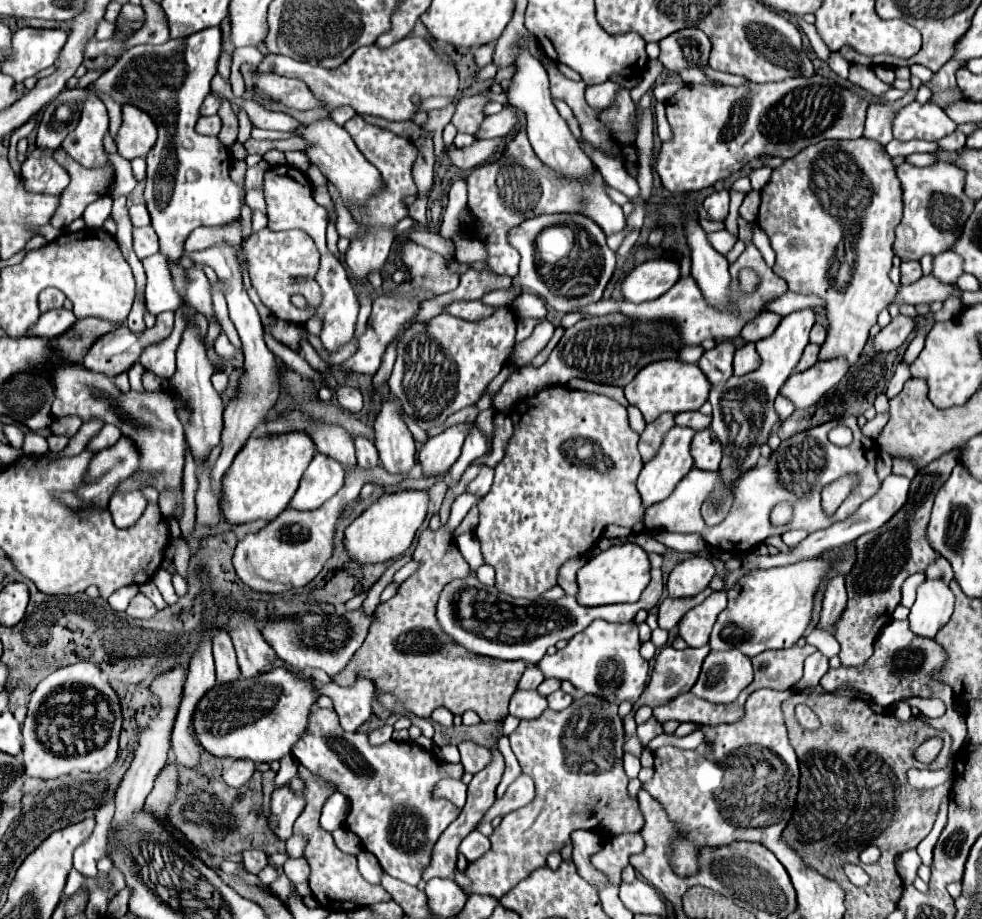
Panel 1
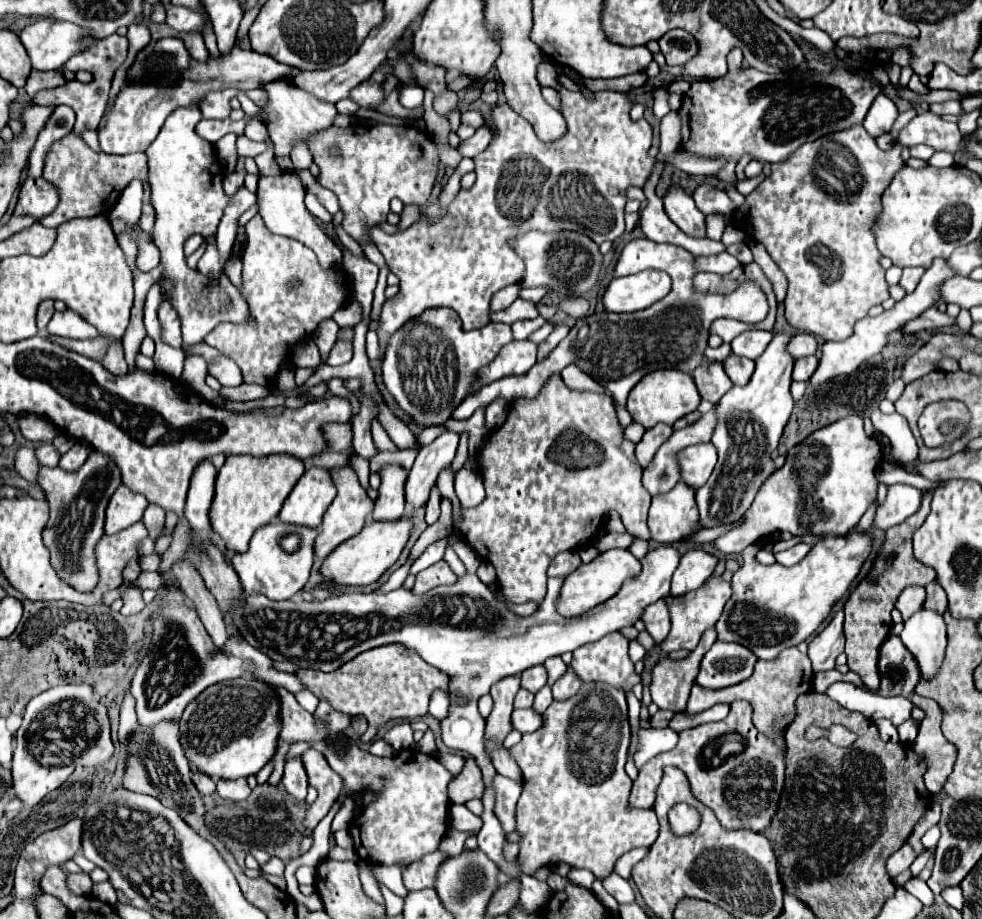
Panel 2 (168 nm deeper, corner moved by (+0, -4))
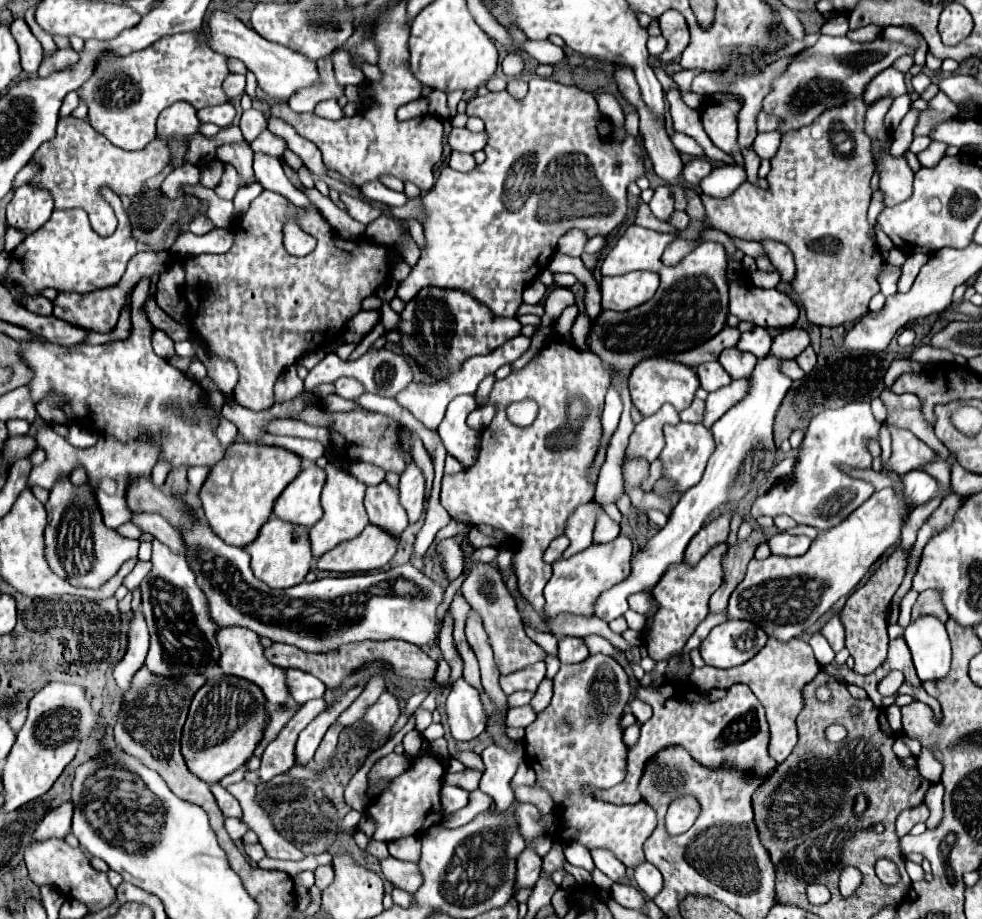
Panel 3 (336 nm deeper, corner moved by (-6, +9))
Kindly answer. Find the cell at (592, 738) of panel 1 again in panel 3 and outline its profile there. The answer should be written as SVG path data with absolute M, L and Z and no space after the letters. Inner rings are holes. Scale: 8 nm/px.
M590 654L584 664L560 664L560 670L552 682L554 696L550 706L538 714L538 718L526 728L524 736L526 760L532 760L530 766L536 772L536 786L546 788L554 802L562 806L564 812L570 812L570 826L562 826L564 842L578 840L590 850L608 848L616 854L622 864L626 864L628 868L636 868L646 860L642 844L656 828L656 812L646 802L632 806L614 806L584 792L584 784L594 786L598 790L606 790L614 784L620 784L626 776L626 744L622 740L622 728L618 722L632 694L628 686L628 676L614 658L604 654Z

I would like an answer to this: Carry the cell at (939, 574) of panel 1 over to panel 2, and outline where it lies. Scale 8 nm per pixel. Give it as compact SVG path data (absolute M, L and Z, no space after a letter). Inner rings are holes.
M930 581L930 585L926 585L926 607L930 609L936 609L938 613L944 613L946 607L948 607L948 601L946 601L946 591L942 589L942 585L938 585L938 581Z

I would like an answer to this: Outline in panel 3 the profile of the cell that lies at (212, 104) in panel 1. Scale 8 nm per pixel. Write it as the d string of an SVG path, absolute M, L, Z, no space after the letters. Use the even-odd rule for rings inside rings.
M228 74L224 80L224 92L228 94L228 98L238 98L244 92L246 86L246 78L242 74Z

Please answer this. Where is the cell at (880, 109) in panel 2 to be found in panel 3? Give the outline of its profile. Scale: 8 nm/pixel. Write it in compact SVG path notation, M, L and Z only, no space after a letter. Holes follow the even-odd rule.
M890 66L884 72L880 72L880 76L872 78L872 84L868 84L868 88L864 90L864 102L872 104L884 96L896 98L902 94L906 94L904 74L900 70L896 70L894 66Z

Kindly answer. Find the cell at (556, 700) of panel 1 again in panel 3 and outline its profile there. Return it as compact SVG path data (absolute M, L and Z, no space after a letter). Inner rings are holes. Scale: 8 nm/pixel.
M564 636L560 640L560 650L558 650L560 662L564 662L564 664L576 664L576 662L582 662L588 656L589 651L586 648L586 644L584 644L584 638Z

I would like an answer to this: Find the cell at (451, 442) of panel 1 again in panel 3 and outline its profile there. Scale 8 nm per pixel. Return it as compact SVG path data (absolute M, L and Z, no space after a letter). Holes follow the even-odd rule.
M410 464L406 472L400 476L398 484L400 504L408 512L408 522L414 524L422 516L422 500L424 500L424 476L416 464Z

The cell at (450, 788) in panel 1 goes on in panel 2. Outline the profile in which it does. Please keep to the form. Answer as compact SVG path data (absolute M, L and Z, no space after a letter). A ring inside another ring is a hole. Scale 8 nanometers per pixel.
M450 805L450 827L456 831L480 829L482 819L476 817L466 805Z

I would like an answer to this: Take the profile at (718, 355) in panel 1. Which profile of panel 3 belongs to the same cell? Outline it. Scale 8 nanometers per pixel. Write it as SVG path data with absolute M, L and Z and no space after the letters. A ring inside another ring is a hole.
M706 362L696 368L696 374L700 378L700 386L706 392L716 392L718 388L726 386L732 378L726 374L726 370L718 362Z

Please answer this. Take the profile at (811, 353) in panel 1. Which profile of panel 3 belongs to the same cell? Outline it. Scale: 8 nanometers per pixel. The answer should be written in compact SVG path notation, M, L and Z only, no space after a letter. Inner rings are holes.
M808 346L808 348L796 358L796 362L798 362L798 366L800 366L804 372L810 372L810 370L816 366L816 352Z

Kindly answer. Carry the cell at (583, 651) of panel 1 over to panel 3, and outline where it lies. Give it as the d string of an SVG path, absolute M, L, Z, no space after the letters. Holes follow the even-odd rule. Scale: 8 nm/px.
M536 662L528 668L522 668L520 672L512 672L508 676L500 676L500 686L506 694L518 692L518 690L530 690L536 692L538 684L544 680L544 672L546 672L546 664L544 662Z

